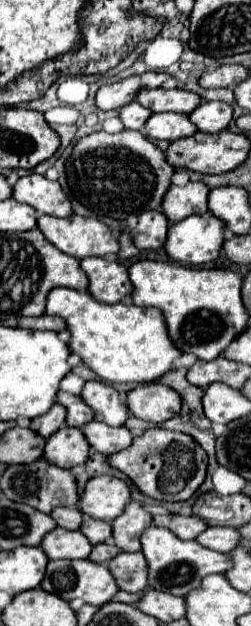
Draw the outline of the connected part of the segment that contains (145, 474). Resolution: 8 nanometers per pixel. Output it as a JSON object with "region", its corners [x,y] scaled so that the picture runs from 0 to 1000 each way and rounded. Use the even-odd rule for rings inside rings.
{"region":[[[594,684],[538,696],[514,716],[426,728],[426,738],[522,764],[578,792],[665,802],[753,799],[809,773],[825,751],[825,725],[761,696],[649,684]]]}

